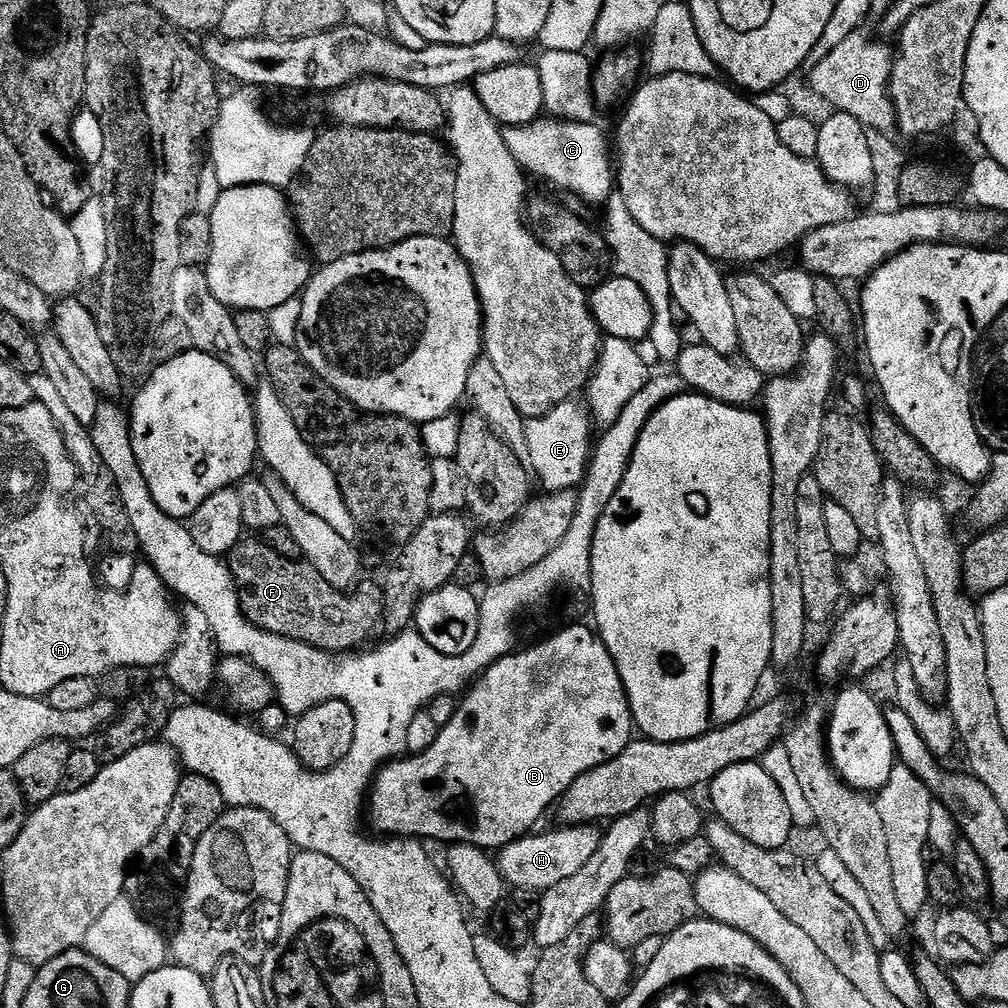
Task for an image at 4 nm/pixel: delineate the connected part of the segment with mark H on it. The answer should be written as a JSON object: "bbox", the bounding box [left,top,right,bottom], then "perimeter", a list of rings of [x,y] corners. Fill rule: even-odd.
{"bbox":[498,823,602,894],"perimeter":[[[591,823],[560,826],[557,832],[544,832],[541,836],[529,834],[499,849],[498,865],[500,873],[504,875],[505,885],[543,894],[558,886],[558,882],[578,874],[578,870],[582,870],[582,866],[586,866],[586,862],[590,862],[590,858],[600,849],[602,832],[596,828],[599,827]]]}

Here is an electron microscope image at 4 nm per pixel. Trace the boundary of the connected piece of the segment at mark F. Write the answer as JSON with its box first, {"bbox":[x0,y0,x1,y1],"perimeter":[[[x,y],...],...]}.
{"bbox":[226,539,384,654],"perimeter":[[[248,539],[235,544],[226,563],[240,596],[240,610],[254,626],[333,654],[348,654],[359,649],[359,644],[375,628],[381,627],[384,589],[379,583],[361,583],[349,592],[335,588],[307,560],[282,558],[282,554],[270,550],[263,539]]]}

